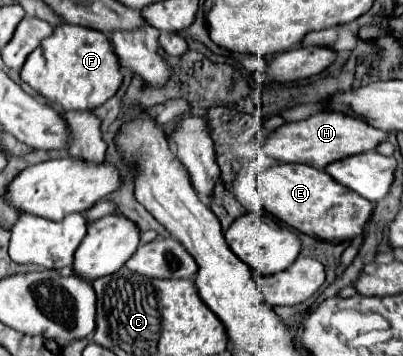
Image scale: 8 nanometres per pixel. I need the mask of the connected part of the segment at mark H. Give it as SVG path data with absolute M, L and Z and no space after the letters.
M323 111L323 113L311 115L303 121L283 123L275 131L267 133L263 139L261 153L275 159L277 163L305 163L305 165L311 165L315 169L323 169L331 161L371 151L383 139L387 139L387 133L367 125L363 119L349 117L343 113Z

